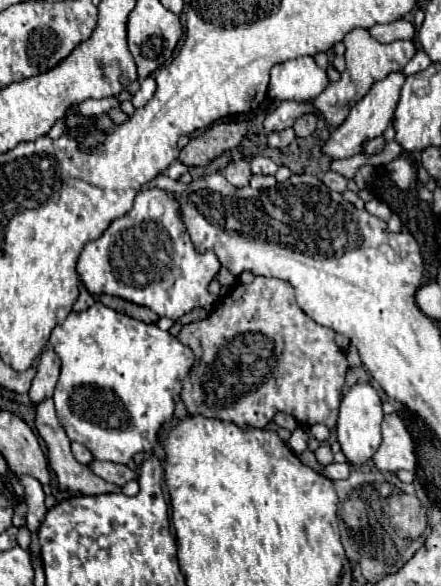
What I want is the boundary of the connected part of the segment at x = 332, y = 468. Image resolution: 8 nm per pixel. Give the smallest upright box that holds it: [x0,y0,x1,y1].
[323,462,351,480]

